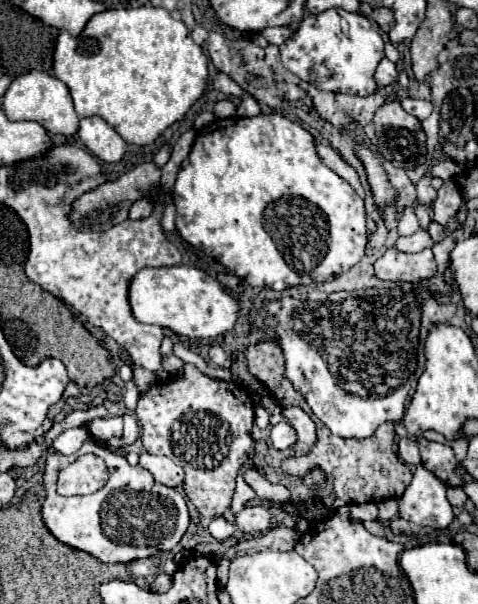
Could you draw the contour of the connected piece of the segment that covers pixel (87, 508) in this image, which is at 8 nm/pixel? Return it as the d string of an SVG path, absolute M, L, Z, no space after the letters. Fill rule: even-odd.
M87 441L77 453L65 457L61 453L47 453L43 483L47 497L41 509L45 527L65 545L97 557L101 563L131 563L135 559L151 557L173 549L189 527L189 511L185 499L171 487L157 483L141 465L131 467L123 455L111 453L107 447ZM93 453L109 467L109 481L93 495L61 497L55 491L57 475L81 455Z

